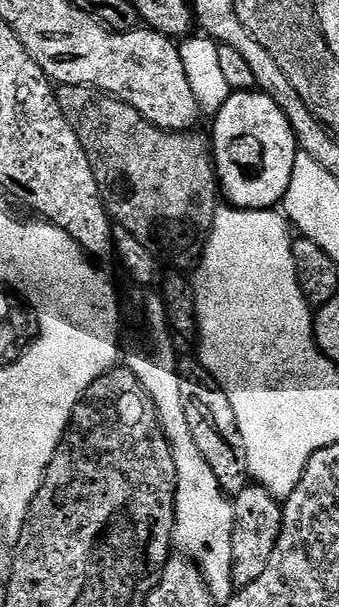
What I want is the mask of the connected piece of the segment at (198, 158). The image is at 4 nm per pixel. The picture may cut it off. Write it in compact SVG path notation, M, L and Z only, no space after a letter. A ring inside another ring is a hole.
M65 84L58 89L59 105L65 114L65 118L73 126L73 130L77 134L77 138L81 138L83 149L87 151L89 162L93 166L93 174L97 178L97 186L103 195L103 201L107 204L107 210L111 214L111 219L116 225L125 230L129 230L129 234L137 237L143 245L149 250L153 250L156 256L167 260L171 264L176 264L176 269L187 270L183 268L194 269L199 261L203 259L203 251L207 248L207 243L211 237L211 231L215 225L215 215L221 207L221 189L219 187L219 172L215 168L215 154L213 144L210 139L207 140L199 133L199 130L188 130L185 132L166 132L164 128L159 128L153 122L149 122L137 110L133 110L133 106L129 106L124 100L119 100L116 96L111 96L107 92L103 92L100 88L86 88L80 84Z

